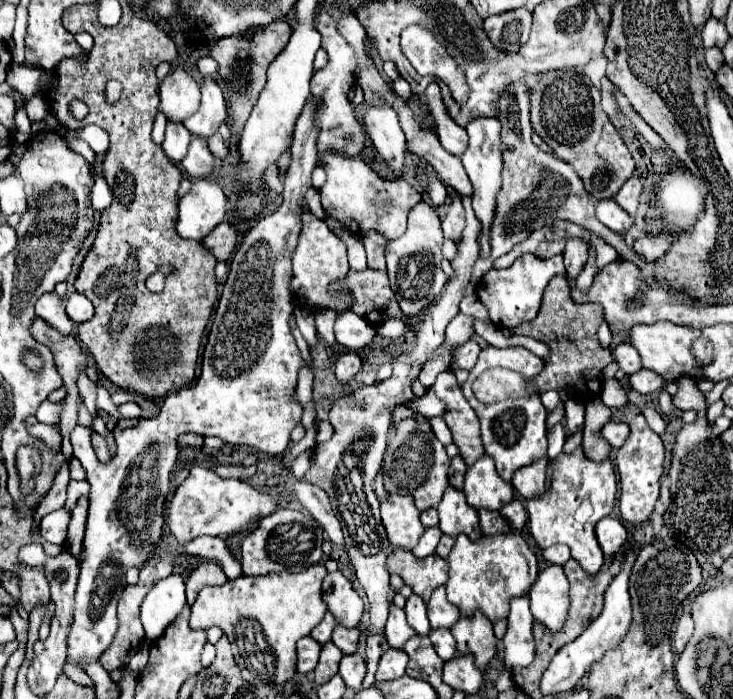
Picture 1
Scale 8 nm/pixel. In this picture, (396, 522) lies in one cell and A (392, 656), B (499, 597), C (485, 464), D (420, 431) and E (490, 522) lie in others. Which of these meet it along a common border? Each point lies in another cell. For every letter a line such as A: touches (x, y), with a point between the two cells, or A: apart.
A: apart
B: apart
C: apart
D: touches (411, 497)
E: apart

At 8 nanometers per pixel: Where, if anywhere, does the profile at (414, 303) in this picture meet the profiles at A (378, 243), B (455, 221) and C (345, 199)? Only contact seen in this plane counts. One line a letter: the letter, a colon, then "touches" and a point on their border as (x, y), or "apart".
A: touches (384, 256)
B: touches (441, 228)
C: touches (406, 222)

